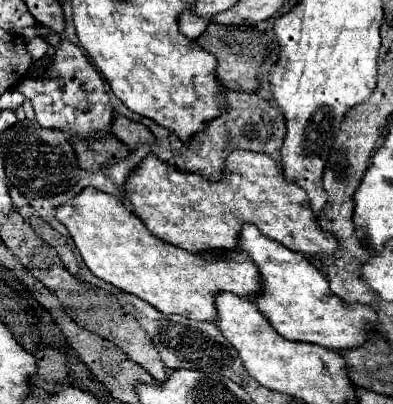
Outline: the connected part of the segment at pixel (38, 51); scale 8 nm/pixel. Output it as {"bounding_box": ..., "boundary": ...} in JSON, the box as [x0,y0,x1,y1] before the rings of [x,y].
{"bounding_box":[26,36,48,60],"boundary":[[[37,36],[27,44],[26,48],[32,58],[38,60],[45,57],[48,44],[42,37]]]}

